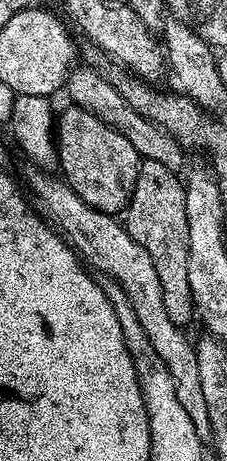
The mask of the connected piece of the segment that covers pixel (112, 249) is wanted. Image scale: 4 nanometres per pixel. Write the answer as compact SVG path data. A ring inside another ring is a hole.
M31 164L25 167L24 178L29 186L27 189L30 192L32 189L38 206L40 201L39 209L46 215L47 221L63 235L68 245L93 271L101 270L109 274L120 285L129 309L149 337L152 350L169 372L174 393L193 421L194 428L201 436L211 435L210 412L206 412L206 396L202 393L202 379L198 376L196 348L191 341L188 343L184 339L185 331L176 326L174 320L170 320L166 304L162 304L162 286L158 284L158 274L154 272L154 260L150 260L150 252L146 252L142 244L128 235L128 229L119 217L86 204L86 200L82 200L82 196L78 196L78 192L74 192L74 188L70 188L63 177L55 173L52 175L47 169Z

